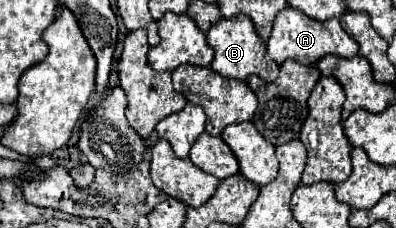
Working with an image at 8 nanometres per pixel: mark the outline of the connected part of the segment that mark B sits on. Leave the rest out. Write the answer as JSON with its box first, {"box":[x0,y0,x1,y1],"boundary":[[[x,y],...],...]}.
{"box":[206,17,280,83],"boundary":[[[222,17],[216,25],[210,27],[206,37],[210,47],[214,49],[214,61],[210,67],[222,77],[234,77],[244,81],[250,75],[258,75],[268,83],[278,77],[280,65],[274,59],[270,59],[266,51],[266,43],[258,39],[258,33],[254,33],[254,23],[250,21],[250,17],[234,17],[234,19]]]}

